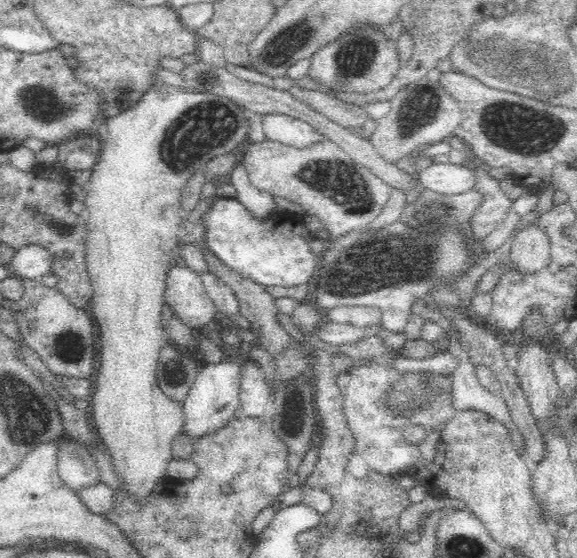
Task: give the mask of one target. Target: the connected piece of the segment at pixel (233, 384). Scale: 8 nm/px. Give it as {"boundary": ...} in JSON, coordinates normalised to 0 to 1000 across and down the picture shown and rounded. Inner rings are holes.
{"boundary":[[[421,620],[414,627],[414,638],[404,642],[386,642],[380,652],[348,652],[345,670],[338,688],[328,699],[328,710],[317,717],[317,742],[321,742],[321,767],[334,789],[348,785],[352,778],[373,778],[383,771],[383,763],[393,763],[393,756],[407,746],[414,735],[414,703],[418,703],[418,663],[421,663],[421,645],[418,634],[428,624]]]}

